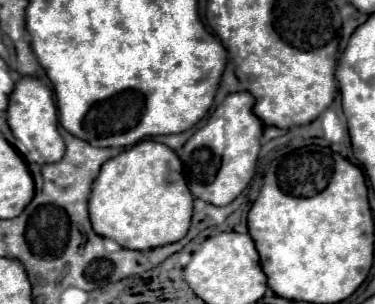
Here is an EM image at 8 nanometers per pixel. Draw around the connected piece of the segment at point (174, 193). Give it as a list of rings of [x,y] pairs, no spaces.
[[[140,141],[108,159],[96,177],[88,201],[92,229],[100,237],[116,241],[124,249],[154,249],[180,241],[192,217],[192,193],[182,177],[178,155],[156,141]]]

